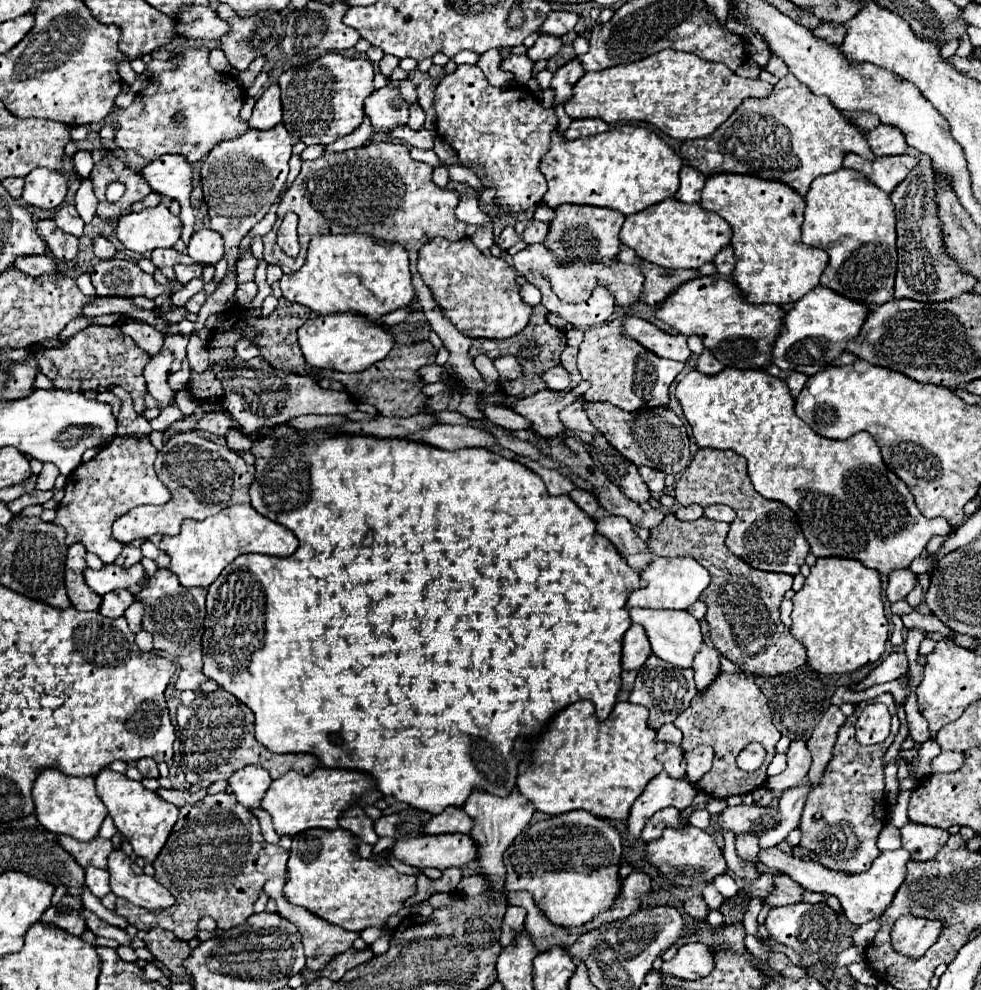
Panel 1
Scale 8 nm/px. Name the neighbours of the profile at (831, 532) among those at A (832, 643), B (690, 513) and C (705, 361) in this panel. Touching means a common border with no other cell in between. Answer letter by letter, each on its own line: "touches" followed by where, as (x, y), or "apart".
A: touches (853, 559)
B: apart
C: touches (708, 375)

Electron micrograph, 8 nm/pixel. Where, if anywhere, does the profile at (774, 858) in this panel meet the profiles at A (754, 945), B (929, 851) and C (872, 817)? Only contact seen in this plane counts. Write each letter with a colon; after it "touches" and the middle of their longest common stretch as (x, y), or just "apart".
A: apart
B: touches (907, 851)
C: touches (847, 872)

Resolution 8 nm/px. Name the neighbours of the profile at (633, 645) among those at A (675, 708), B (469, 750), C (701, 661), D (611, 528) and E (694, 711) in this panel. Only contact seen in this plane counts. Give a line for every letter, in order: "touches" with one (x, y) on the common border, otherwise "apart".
A: touches (644, 661)
B: touches (622, 646)
C: apart
D: apart
E: apart

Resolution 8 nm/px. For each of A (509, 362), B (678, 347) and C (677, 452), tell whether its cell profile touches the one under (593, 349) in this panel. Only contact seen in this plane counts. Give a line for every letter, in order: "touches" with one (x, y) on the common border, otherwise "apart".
A: apart
B: touches (646, 347)
C: touches (625, 409)

